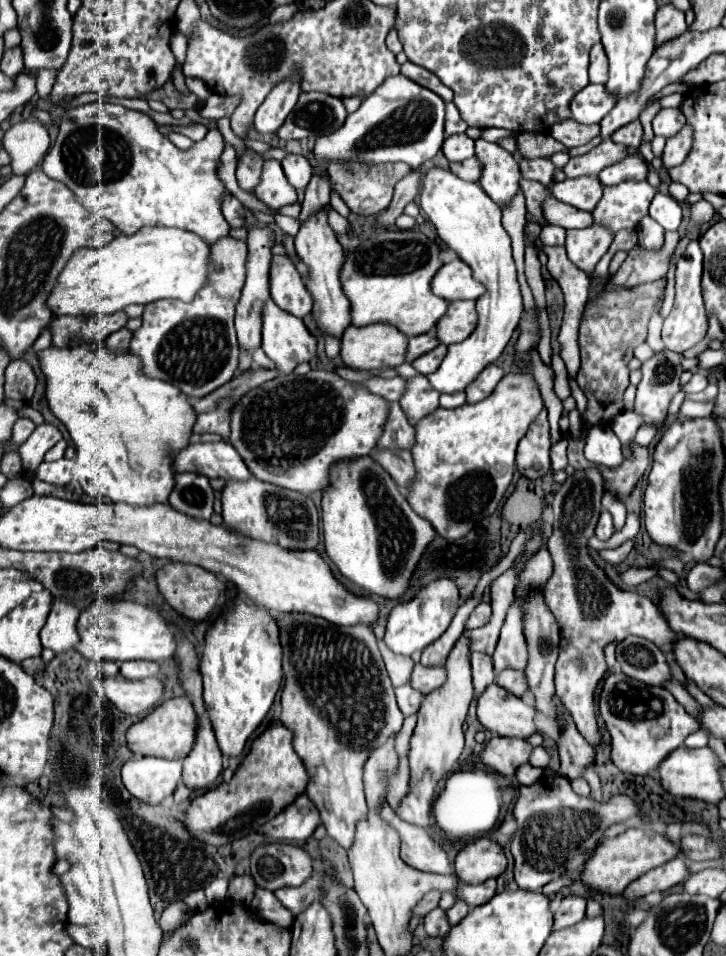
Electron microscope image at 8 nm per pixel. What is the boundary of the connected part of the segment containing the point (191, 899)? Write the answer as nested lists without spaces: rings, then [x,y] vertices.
[[[200,888],[200,890],[194,890],[194,892],[190,892],[190,894],[188,894],[183,901],[193,911],[199,911],[208,905],[204,890],[202,888]]]

